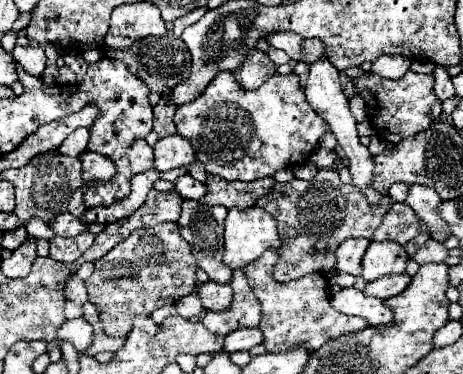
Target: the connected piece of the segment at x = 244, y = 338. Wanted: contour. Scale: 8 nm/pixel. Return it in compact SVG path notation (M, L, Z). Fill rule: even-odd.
M240 328L224 338L224 350L236 352L236 350L250 350L256 344L262 344L264 336L260 334L260 328Z

